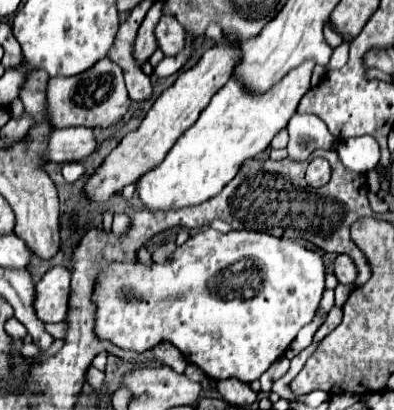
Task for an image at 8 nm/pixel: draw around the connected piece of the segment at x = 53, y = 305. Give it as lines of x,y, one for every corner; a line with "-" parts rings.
56,266
36,284
36,314
42,322
62,322
66,318
66,302
70,298
70,270

